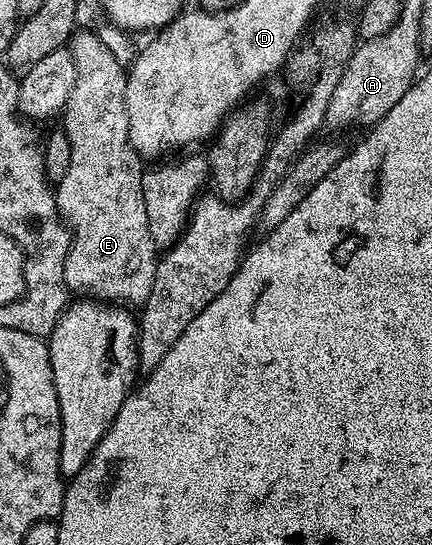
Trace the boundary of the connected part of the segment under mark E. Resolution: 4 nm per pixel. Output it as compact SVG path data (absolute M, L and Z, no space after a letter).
M77 29L70 49L76 75L70 100L62 111L62 129L70 140L70 168L54 190L60 217L72 235L64 279L73 295L140 308L154 288L158 247L150 240L142 200L145 167L128 139L126 66L93 31Z

